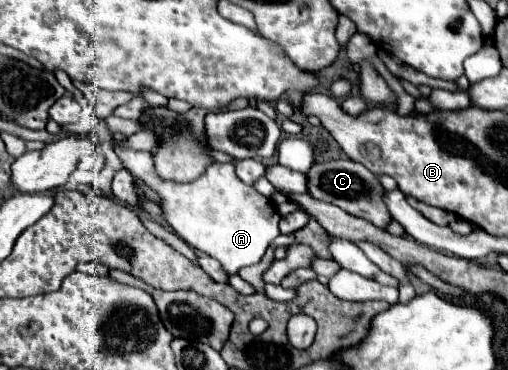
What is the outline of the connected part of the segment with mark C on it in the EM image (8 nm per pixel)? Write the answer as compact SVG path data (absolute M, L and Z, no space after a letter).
M331 159L331 161L317 161L311 169L309 169L309 193L313 193L313 197L321 199L321 201L329 201L341 209L345 209L347 213L367 219L373 225L385 229L393 217L383 201L385 195L385 187L381 185L379 177L373 175L367 167L363 167L361 163L353 161L353 159Z

